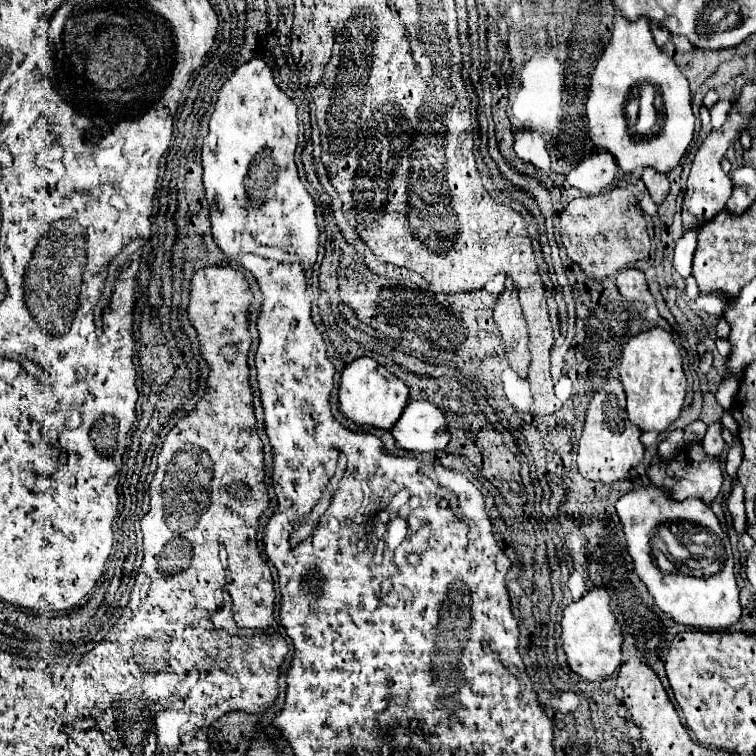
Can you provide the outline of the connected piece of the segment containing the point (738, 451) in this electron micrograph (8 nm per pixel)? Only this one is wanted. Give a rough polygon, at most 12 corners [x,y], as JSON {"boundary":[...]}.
{"boundary":[[737,439],[726,458],[726,470],[736,482],[736,470],[742,462],[742,446]]}

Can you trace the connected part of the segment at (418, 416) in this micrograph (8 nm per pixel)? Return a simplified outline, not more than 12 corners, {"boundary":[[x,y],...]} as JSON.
{"boundary":[[408,402],[392,426],[396,446],[438,452],[450,442],[444,414]]}

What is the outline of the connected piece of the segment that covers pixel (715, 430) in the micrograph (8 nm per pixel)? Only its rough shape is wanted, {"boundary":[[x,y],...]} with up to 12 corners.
{"boundary":[[710,424],[702,440],[706,456],[720,456],[724,450],[722,426]]}

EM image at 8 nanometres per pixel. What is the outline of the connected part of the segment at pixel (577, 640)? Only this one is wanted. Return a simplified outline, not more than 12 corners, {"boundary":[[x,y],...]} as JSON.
{"boundary":[[590,590],[562,614],[570,670],[606,680],[622,664],[608,594]]}

